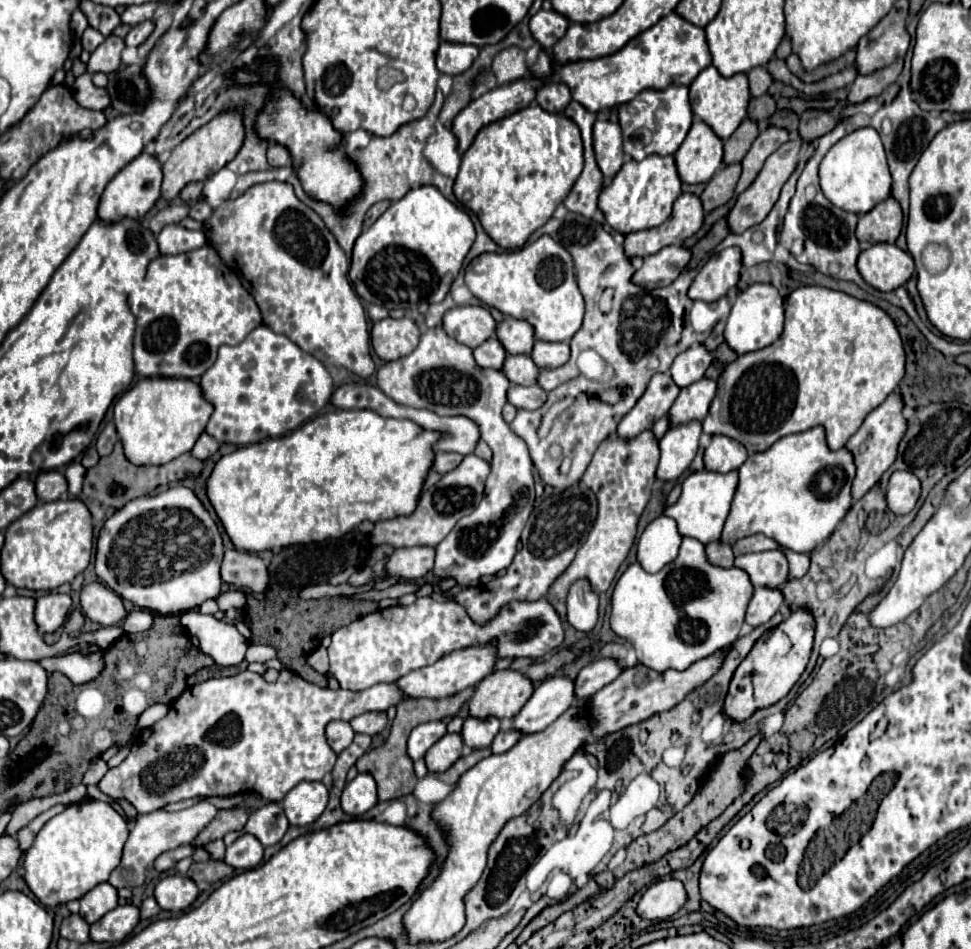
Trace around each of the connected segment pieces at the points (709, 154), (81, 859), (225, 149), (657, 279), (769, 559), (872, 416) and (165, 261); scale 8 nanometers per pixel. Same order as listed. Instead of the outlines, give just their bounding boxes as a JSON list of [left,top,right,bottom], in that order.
[[675,120,723,182],[25,800,127,906],[161,110,243,202],[633,246,691,290],[735,550,789,588],[845,390,907,500],[129,244,263,380]]

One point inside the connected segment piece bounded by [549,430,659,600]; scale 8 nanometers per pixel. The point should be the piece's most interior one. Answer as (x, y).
(621, 474)

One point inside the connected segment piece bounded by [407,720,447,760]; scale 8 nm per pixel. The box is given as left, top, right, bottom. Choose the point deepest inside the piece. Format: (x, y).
(424, 736)

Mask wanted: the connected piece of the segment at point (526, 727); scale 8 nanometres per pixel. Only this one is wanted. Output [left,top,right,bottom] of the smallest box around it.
[513,674,575,734]

